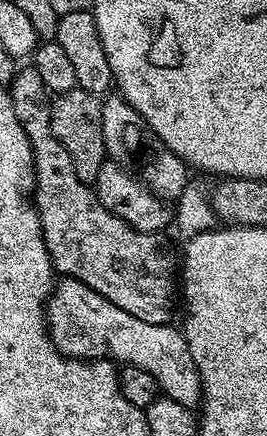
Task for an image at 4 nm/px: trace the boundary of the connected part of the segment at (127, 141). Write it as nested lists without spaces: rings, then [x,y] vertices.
[[[111,94],[103,100],[101,138],[105,142],[108,157],[114,163],[124,166],[143,164],[137,169],[137,175],[158,200],[178,201],[189,179],[189,166],[180,156],[173,154],[173,150],[169,150],[165,142],[157,139],[145,118],[141,118],[141,114],[137,114],[137,110],[133,110],[133,106],[129,106],[123,96]]]

